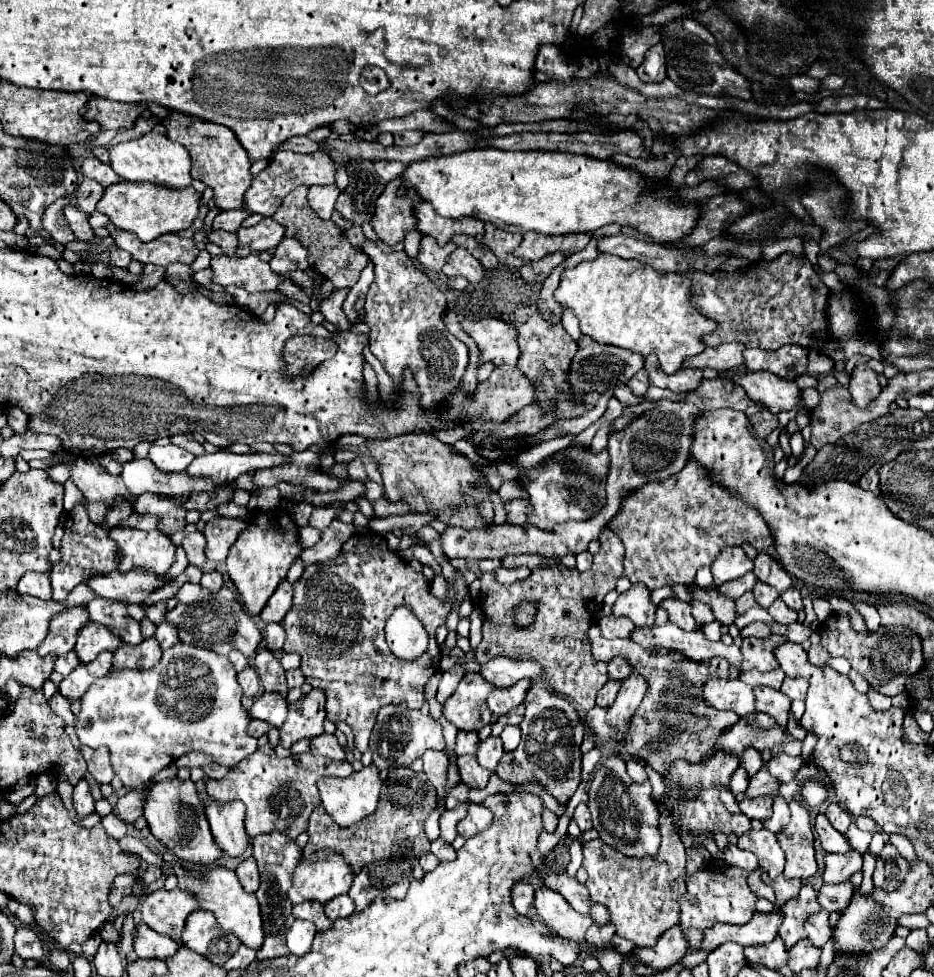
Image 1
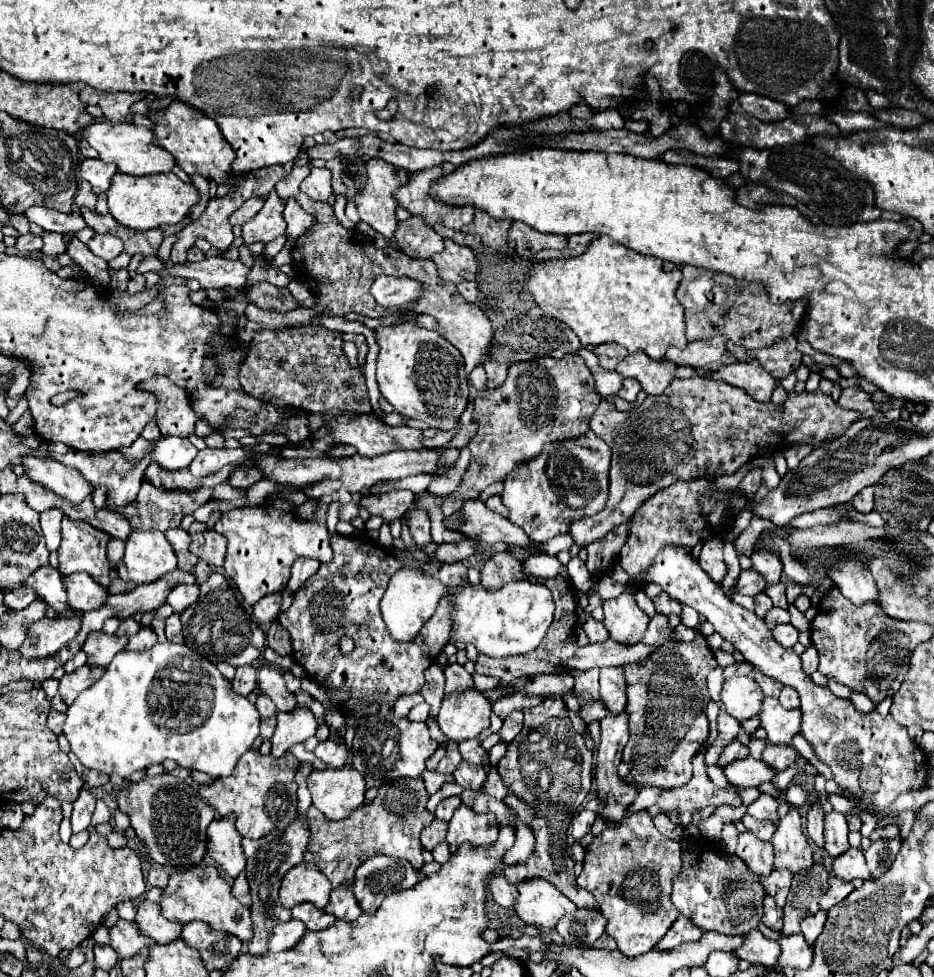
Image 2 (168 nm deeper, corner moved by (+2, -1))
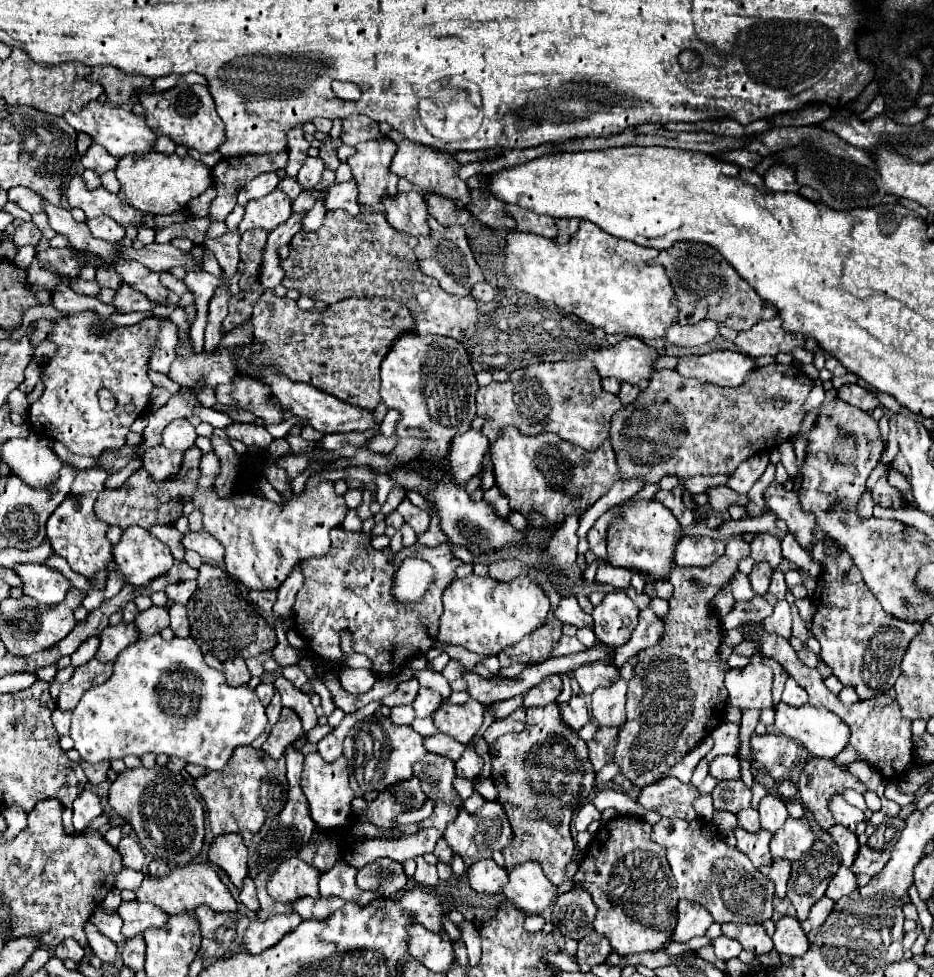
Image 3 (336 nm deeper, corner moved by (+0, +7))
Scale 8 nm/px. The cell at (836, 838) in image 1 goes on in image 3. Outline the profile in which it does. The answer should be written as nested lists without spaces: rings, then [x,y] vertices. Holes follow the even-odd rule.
[[[812,758],[802,768],[802,774],[798,778],[798,792],[802,804],[814,814],[818,826],[822,830],[828,830],[834,824],[832,812],[828,808],[830,798],[846,788],[856,788],[856,792],[866,792],[862,782],[852,776],[846,766],[840,766],[832,760]]]

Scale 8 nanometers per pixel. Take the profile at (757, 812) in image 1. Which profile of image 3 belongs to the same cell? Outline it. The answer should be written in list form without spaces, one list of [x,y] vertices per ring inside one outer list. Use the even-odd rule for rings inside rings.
[[[774,792],[766,794],[762,800],[760,800],[760,806],[758,806],[758,812],[760,812],[760,822],[762,822],[762,828],[768,830],[768,832],[776,832],[788,812],[786,812],[786,800]]]

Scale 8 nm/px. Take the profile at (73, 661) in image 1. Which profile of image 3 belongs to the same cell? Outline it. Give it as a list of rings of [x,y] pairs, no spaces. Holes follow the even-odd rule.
[[[88,638],[88,642],[84,642],[70,658],[72,658],[72,666],[80,666],[80,664],[86,664],[90,658],[94,658],[96,650],[98,650],[98,644],[100,640],[98,638]]]

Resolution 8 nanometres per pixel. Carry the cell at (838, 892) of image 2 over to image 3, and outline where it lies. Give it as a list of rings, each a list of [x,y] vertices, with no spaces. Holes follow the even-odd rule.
[[[842,864],[840,870],[834,874],[832,882],[828,884],[828,890],[826,890],[826,896],[832,898],[832,900],[840,900],[842,896],[854,892],[858,888],[856,884],[856,876]]]

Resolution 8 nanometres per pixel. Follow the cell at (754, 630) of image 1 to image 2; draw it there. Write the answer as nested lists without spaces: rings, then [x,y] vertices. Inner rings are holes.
[[[782,624],[774,628],[774,640],[786,648],[792,648],[798,642],[798,630],[792,624]]]

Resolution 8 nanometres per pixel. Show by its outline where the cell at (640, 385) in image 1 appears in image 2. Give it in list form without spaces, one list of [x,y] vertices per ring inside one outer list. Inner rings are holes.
[[[626,378],[624,384],[622,384],[622,388],[620,388],[620,392],[618,392],[618,396],[622,400],[626,400],[626,402],[636,402],[638,392],[640,392],[640,386],[632,378]]]

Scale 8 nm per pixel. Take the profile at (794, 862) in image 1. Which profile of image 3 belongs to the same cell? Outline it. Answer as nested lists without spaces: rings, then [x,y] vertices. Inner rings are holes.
[[[786,818],[784,826],[774,834],[770,842],[772,858],[784,858],[794,862],[804,856],[814,844],[814,834],[806,818]]]

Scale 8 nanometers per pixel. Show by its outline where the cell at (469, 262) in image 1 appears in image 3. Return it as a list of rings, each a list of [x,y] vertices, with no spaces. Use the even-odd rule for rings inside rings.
[[[432,216],[428,218],[430,224],[430,238],[420,238],[418,246],[414,248],[416,258],[420,262],[420,270],[432,278],[436,278],[442,286],[442,290],[452,292],[456,296],[466,296],[470,294],[470,288],[484,280],[480,266],[476,264],[476,258],[468,246],[464,226],[442,226],[438,224]]]

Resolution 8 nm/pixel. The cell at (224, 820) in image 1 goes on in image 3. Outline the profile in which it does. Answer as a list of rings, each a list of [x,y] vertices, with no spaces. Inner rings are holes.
[[[222,834],[220,838],[214,838],[208,850],[208,860],[226,870],[226,874],[238,888],[248,876],[248,850],[240,834]]]

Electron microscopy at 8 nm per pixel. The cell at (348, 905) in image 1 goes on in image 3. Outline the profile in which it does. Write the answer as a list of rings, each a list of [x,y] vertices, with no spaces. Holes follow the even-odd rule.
[[[340,858],[328,872],[320,876],[320,896],[332,898],[338,896],[346,902],[354,902],[358,906],[368,906],[374,898],[374,892],[364,892],[356,886],[356,868],[350,866],[344,858]]]

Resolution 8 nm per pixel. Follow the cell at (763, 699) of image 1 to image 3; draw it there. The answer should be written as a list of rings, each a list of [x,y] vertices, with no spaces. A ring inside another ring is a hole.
[[[778,702],[774,706],[776,710],[776,720],[774,720],[774,732],[776,734],[784,734],[800,744],[804,744],[804,748],[808,748],[808,752],[812,756],[818,758],[834,758],[836,754],[840,754],[850,738],[850,730],[848,726],[832,712],[828,712],[826,708],[814,708],[812,704],[804,704],[800,708],[792,708],[792,706],[784,706],[784,702]]]

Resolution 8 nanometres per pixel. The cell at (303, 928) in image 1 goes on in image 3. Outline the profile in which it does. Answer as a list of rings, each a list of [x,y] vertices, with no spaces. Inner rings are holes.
[[[292,912],[292,914],[276,914],[272,918],[268,918],[266,922],[252,920],[248,930],[246,930],[246,936],[244,936],[246,952],[258,954],[258,952],[274,946],[284,934],[292,932],[300,922],[302,922],[302,918],[296,912]]]

